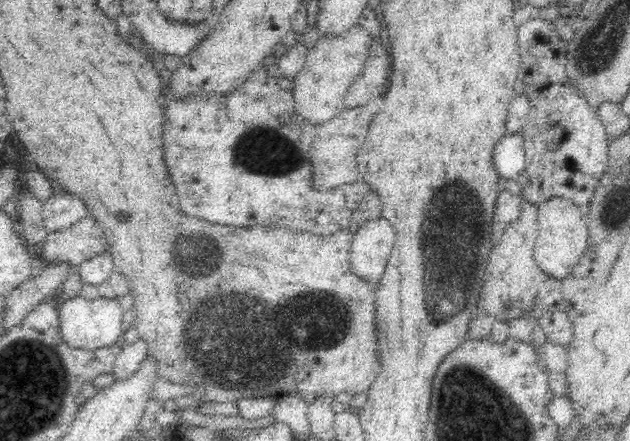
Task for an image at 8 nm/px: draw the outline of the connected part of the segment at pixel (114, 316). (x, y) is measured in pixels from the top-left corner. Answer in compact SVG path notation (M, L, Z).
M81 295L75 296L58 305L59 332L63 341L73 348L103 348L116 343L123 334L123 314L120 299L98 296L97 299L87 300Z

